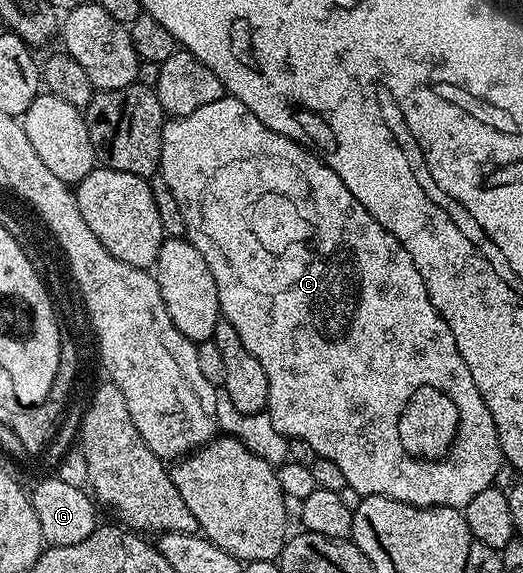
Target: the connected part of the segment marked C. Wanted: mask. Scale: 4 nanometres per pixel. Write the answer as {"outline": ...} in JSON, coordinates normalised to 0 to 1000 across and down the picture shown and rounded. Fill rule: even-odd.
{"outline":[[[430,166],[407,180],[392,180],[392,187],[377,187],[369,201],[331,204],[314,216],[302,307],[323,319],[323,333],[331,333],[346,360],[346,375],[354,375],[356,419],[384,438],[384,452],[392,452],[400,473],[407,473],[421,548],[446,564],[476,620],[484,620],[507,646],[507,661],[514,661],[507,719],[541,763],[583,766],[583,773],[597,777],[604,798],[644,808],[663,838],[663,853],[686,867],[736,864],[797,885],[849,881],[883,892],[893,887],[897,871],[945,848],[952,818],[966,806],[962,782],[943,724],[935,724],[935,710],[927,710],[927,696],[920,696],[920,682],[912,668],[904,668],[904,654],[897,654],[897,640],[889,640],[889,627],[881,627],[874,613],[874,592],[866,592],[859,564],[851,564],[828,536],[820,508],[813,508],[813,487],[805,487],[797,459],[782,452],[782,438],[774,438],[761,417],[683,354],[675,333],[652,319],[648,307],[608,271],[545,236],[530,236],[530,229],[507,222],[468,180]]]}

